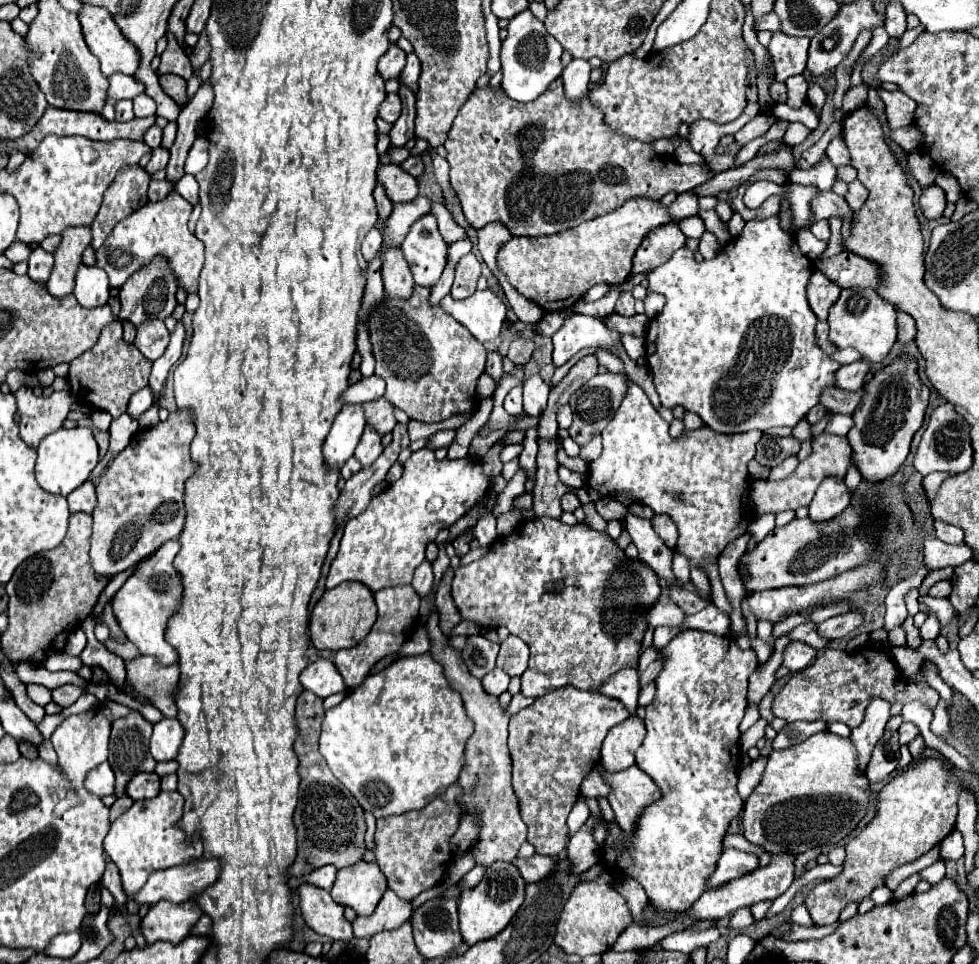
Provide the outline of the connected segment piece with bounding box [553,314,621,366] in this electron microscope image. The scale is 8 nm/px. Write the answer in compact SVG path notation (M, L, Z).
M575 314L553 334L553 364L563 366L583 348L603 348L613 354L617 344L621 344L619 332L609 330L599 318Z

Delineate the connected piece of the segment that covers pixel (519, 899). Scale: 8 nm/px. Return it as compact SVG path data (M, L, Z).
M495 862L487 868L483 880L461 894L459 898L459 922L463 924L461 934L463 940L473 946L481 940L497 936L505 926L511 922L511 918L517 914L525 900L525 880L521 878L517 866L511 862Z

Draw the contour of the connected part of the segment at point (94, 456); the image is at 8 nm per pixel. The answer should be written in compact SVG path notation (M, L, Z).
M77 426L77 428L61 428L49 436L45 436L37 448L37 482L43 490L51 492L51 494L61 494L67 496L71 494L77 486L81 486L91 470L97 466L99 462L99 446L91 434L89 428Z

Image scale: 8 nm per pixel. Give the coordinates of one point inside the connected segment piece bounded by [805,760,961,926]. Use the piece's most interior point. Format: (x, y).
(915, 811)

